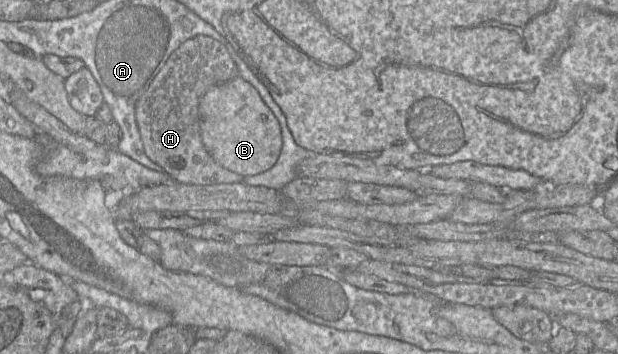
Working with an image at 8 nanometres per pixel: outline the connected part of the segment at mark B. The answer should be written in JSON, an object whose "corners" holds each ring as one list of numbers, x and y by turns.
{"corners":[[242,77,208,89,200,100,199,114,203,145,224,168,246,177,276,164,283,146,279,121,256,88]]}

